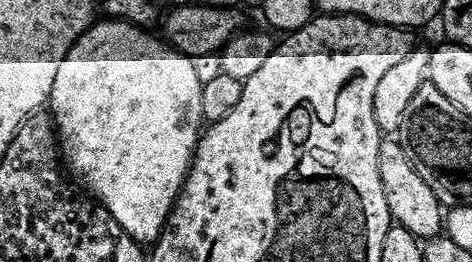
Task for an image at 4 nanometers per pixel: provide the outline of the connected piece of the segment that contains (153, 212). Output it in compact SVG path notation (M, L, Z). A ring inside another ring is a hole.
M102 18L102 21L91 23L90 27L74 41L74 45L68 50L64 62L60 62L60 70L56 70L56 82L52 82L52 90L48 101L49 111L52 113L56 136L62 139L66 147L66 156L70 159L70 168L87 184L89 195L103 204L120 222L120 226L131 238L143 246L153 245L154 241L162 234L166 227L166 217L170 215L170 209L174 207L186 174L190 170L190 161L194 159L194 149L198 146L198 137L204 128L202 107L200 106L200 94L202 93L203 77L198 76L198 68L193 59L177 52L169 44L163 42L157 35L151 34L145 28L138 28L123 20L111 20Z

